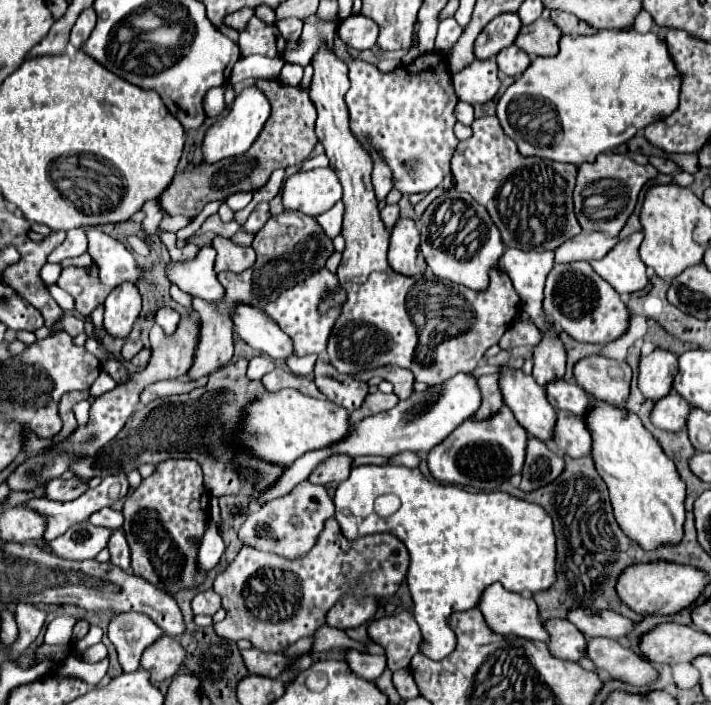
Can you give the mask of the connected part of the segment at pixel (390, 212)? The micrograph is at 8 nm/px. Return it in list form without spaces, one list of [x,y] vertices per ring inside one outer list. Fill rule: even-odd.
[[[385,205],[381,209],[381,221],[385,223],[387,229],[393,229],[393,225],[395,225],[397,219],[399,219],[399,207],[397,205]]]

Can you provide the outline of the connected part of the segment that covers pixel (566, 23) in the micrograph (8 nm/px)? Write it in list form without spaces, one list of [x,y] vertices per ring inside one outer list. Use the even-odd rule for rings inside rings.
[[[551,11],[551,19],[559,25],[559,29],[563,33],[569,33],[569,35],[593,35],[597,33],[591,25],[587,25],[585,21],[577,19],[575,15],[569,15],[569,13],[563,13],[563,11]]]

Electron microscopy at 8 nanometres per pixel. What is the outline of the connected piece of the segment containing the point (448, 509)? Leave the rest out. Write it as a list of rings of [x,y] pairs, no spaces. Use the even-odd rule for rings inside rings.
[[[361,465],[353,467],[347,481],[335,491],[335,519],[341,525],[343,535],[349,541],[371,533],[393,533],[409,551],[409,569],[405,581],[413,597],[413,615],[425,637],[423,655],[431,659],[443,659],[455,649],[455,633],[449,629],[447,619],[453,611],[465,611],[477,607],[483,589],[499,581],[507,591],[513,593],[537,593],[549,589],[555,581],[555,535],[551,517],[535,503],[523,501],[503,491],[469,492],[459,485],[444,485],[438,481],[427,481],[419,469],[391,467],[391,465]],[[389,493],[389,509],[398,509],[389,516],[389,509],[375,509],[373,501]]]

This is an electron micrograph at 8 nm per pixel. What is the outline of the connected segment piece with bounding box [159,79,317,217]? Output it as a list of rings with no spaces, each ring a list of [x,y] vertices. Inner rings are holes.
[[[259,79],[257,85],[267,97],[273,97],[273,111],[265,123],[265,129],[261,131],[261,137],[257,137],[257,141],[243,155],[227,157],[215,165],[205,165],[205,161],[201,161],[199,165],[187,165],[183,171],[179,171],[165,193],[159,197],[161,209],[167,215],[197,217],[211,199],[227,199],[237,191],[261,189],[275,169],[299,165],[311,155],[313,147],[317,145],[317,135],[313,131],[317,113],[309,101],[307,91],[301,87],[285,87],[277,79]]]

